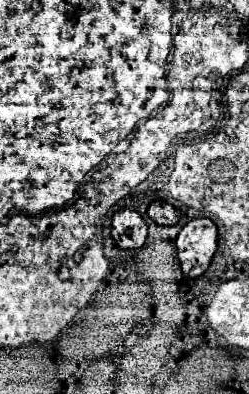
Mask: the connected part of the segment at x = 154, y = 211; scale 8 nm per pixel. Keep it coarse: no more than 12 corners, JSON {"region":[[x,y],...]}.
{"region":[[163,200],[147,208],[149,216],[159,226],[179,222],[179,212]]}

